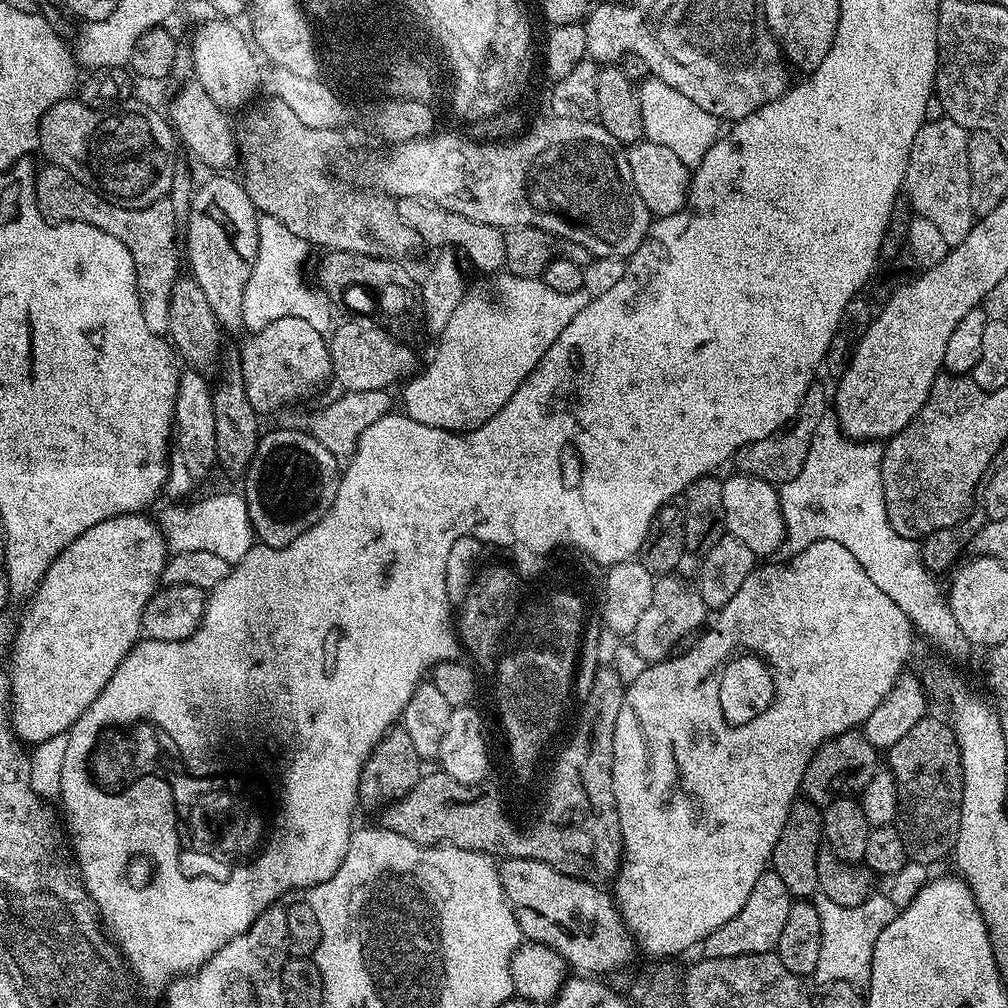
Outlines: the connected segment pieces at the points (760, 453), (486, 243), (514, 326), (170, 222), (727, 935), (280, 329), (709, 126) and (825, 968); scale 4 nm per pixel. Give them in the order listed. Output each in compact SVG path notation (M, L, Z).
M813 382L800 404L800 411L791 424L770 434L766 438L758 438L758 442L750 442L739 448L734 457L739 471L745 476L757 476L777 486L785 484L802 470L806 462L806 454L810 454L810 442L814 438L814 430L818 430L818 422L826 414L824 408L824 388L820 382Z
M404 198L400 204L404 219L416 233L420 234L423 245L444 248L460 244L463 250L468 252L476 269L494 274L503 267L505 238L501 229L464 218L457 212L448 211L444 207L438 206L436 202L427 201L426 198Z
M500 274L496 280L496 300L484 292L465 295L464 300L454 310L450 322L438 335L440 345L428 364L424 373L413 375L403 385L403 411L414 422L422 422L426 426L444 428L448 432L463 433L473 426L485 424L522 386L522 382L542 362L546 350L554 346L554 338L566 330L570 318L582 310L589 302L587 292L581 290L574 294L557 294L550 290L542 278L535 276L513 276Z
M45 163L41 172L35 173L36 201L40 212L47 220L59 222L86 222L90 226L98 226L98 230L106 230L106 234L114 234L136 263L136 285L142 306L142 318L146 318L146 326L150 330L164 334L170 326L170 302L172 291L181 275L182 252L176 249L178 227L175 220L174 207L168 198L155 200L153 204L125 206L97 192L95 188L86 186L70 170L62 170L62 166Z
M771 870L764 871L754 882L754 890L750 890L750 898L726 926L718 926L714 934L705 938L702 951L707 958L734 958L735 956L753 956L763 952L773 951L782 935L782 926L786 926L786 917L790 915L790 906L794 898L790 890L786 890L786 882L778 878Z
M294 315L278 318L249 336L252 337L245 342L238 355L247 397L259 415L266 416L268 412L274 412L314 393L327 379L330 380L333 377L327 339L304 318L296 318Z
M649 78L639 85L638 91L644 136L658 142L658 146L672 144L674 155L682 158L682 162L690 170L696 169L702 162L706 150L710 150L712 143L721 135L721 121L714 114L706 114L702 106L690 102L686 94L678 94L674 86L666 86L666 82L661 80Z
M823 894L815 897L814 903L818 910L818 918L822 922L822 951L818 954L818 966L814 973L814 980L820 986L846 982L857 986L867 985L872 969L872 951L874 942L878 942L878 934L894 922L898 911L888 896L873 894L858 906L843 908L838 902L830 902Z

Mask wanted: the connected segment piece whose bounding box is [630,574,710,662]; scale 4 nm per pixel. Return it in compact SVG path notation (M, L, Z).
M669 574L656 580L654 598L650 598L650 606L646 606L642 618L638 618L638 626L634 626L630 633L630 642L634 650L638 650L638 654L642 654L646 662L669 659L674 652L672 647L683 636L690 635L704 619L709 619L710 610L702 602L699 591L678 577L679 575Z

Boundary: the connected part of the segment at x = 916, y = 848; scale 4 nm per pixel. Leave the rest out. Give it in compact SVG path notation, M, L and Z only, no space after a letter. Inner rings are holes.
M925 714L921 720L914 722L914 727L901 738L899 742L894 742L892 748L887 749L888 764L887 771L891 772L894 782L896 783L896 793L898 794L898 810L896 811L896 819L894 827L900 831L902 842L906 846L906 854L909 861L916 864L936 864L939 860L944 860L953 855L956 850L956 839L958 838L958 830L960 829L960 819L962 818L962 802L964 801L964 771L962 770L962 762L960 761L960 747L956 741L956 735L952 729L951 723L947 719L939 720L933 714Z

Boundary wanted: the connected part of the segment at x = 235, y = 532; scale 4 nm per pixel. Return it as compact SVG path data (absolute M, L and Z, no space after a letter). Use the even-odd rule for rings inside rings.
M216 492L205 500L188 502L172 502L158 515L158 527L168 544L169 553L189 552L190 550L206 550L209 554L218 554L218 558L226 558L229 566L236 564L254 547L254 533L250 522L250 510L246 506L243 495L236 492Z

